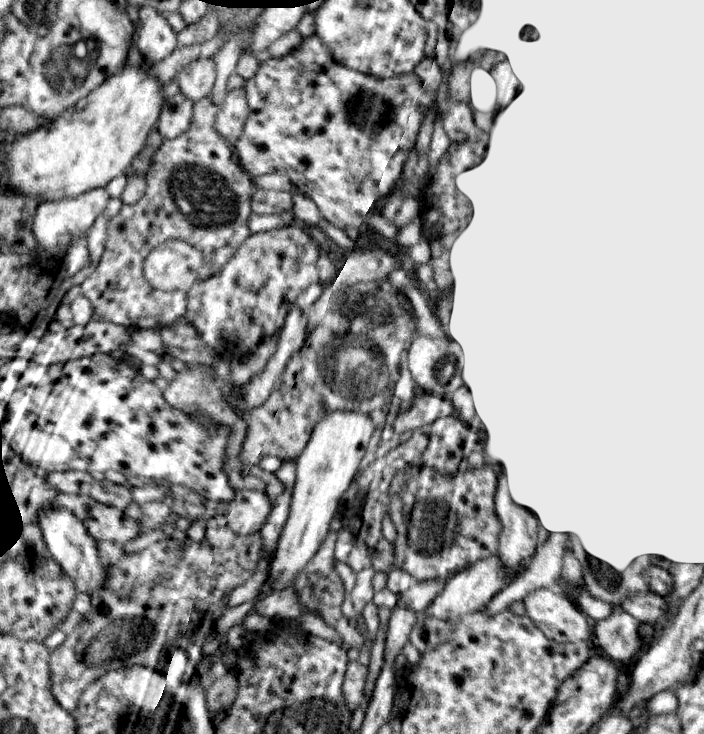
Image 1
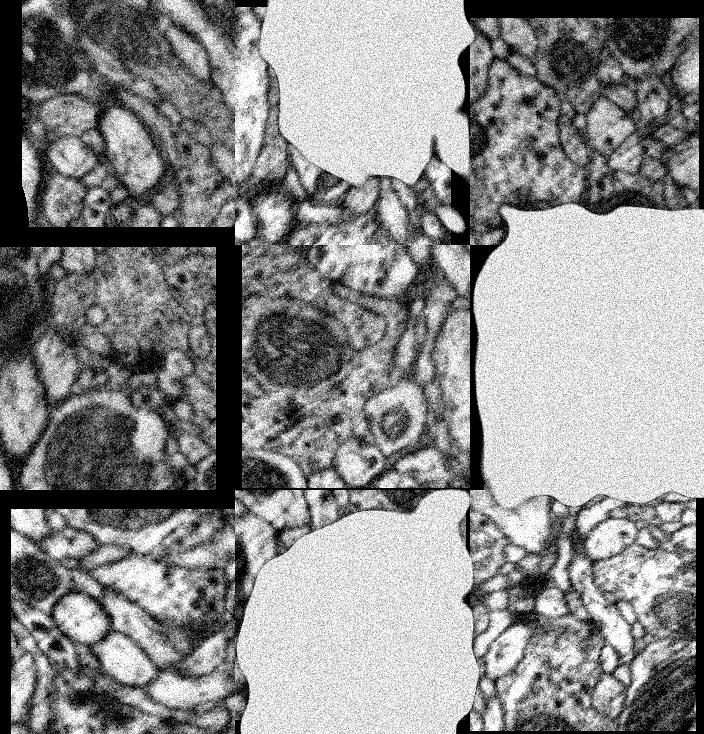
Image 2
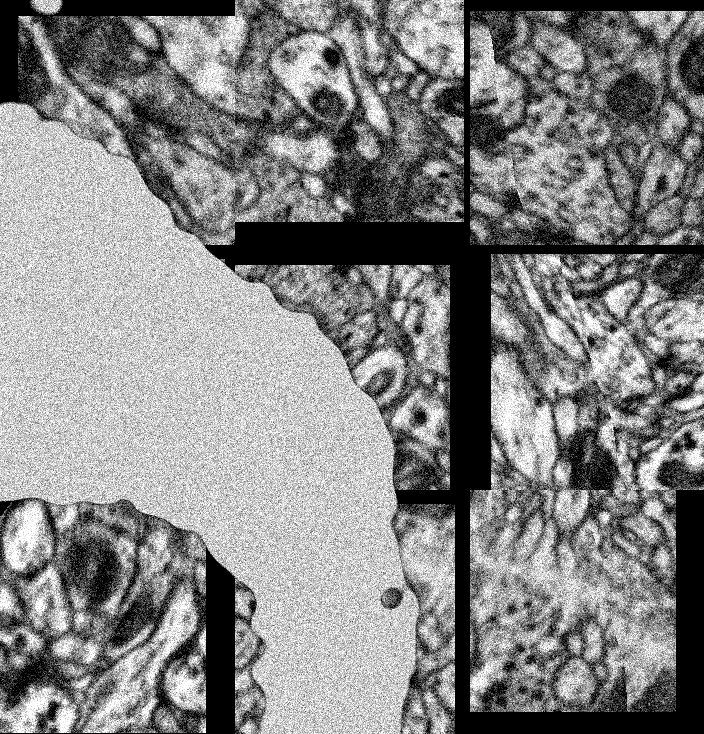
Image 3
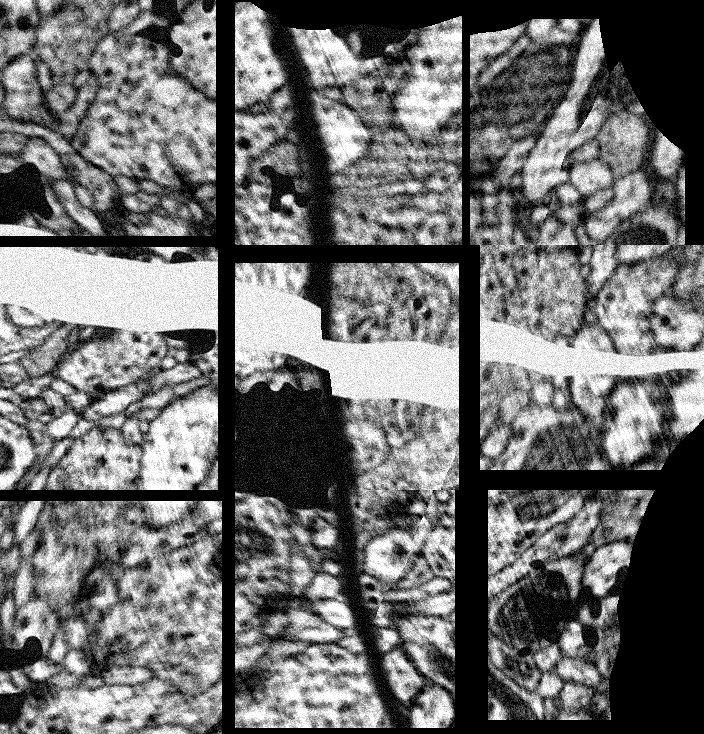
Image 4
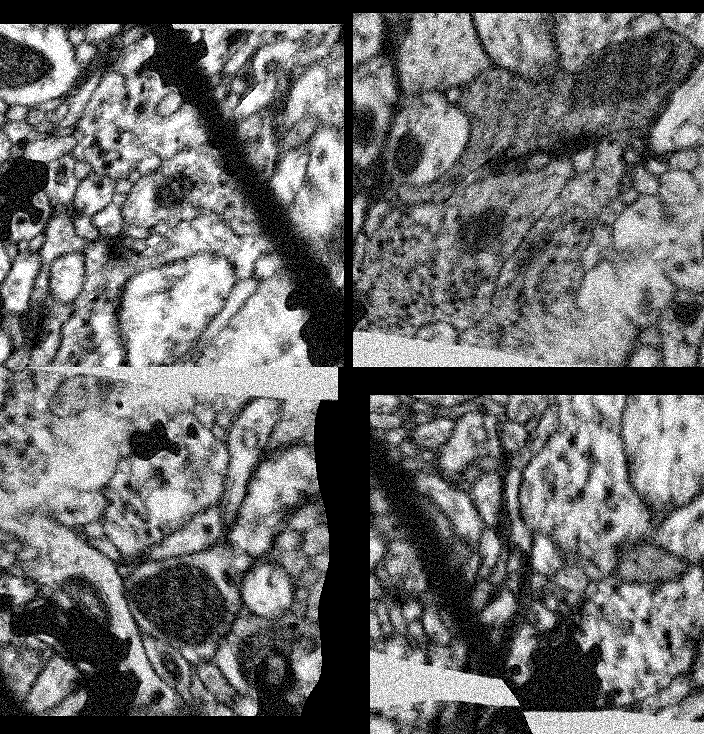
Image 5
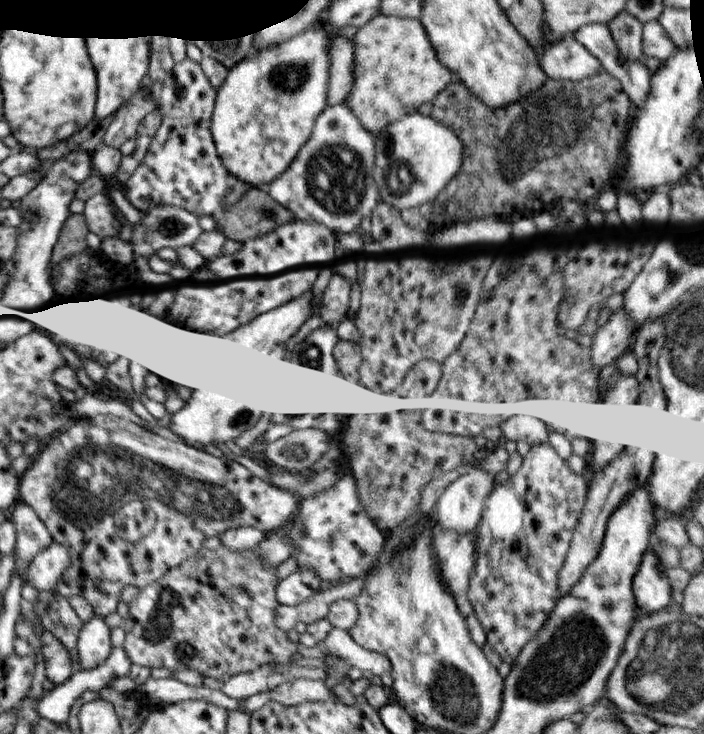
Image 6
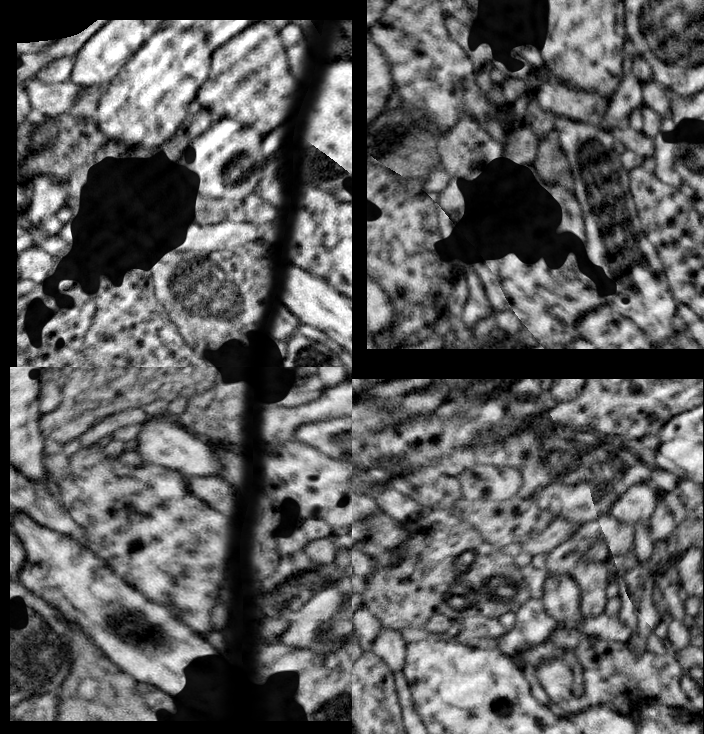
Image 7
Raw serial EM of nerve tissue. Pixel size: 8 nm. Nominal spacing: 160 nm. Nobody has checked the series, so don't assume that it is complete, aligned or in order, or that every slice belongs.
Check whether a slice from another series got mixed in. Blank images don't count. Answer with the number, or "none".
none

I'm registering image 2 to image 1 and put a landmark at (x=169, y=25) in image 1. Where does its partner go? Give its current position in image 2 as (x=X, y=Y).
(x=634, y=74)

